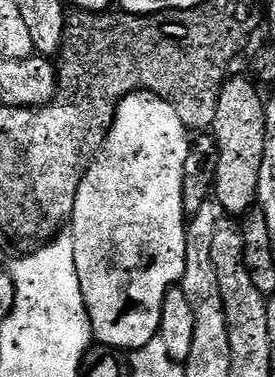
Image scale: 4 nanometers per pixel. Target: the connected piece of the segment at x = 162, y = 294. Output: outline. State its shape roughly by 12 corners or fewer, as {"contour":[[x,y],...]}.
{"contour":[[120,100],[78,185],[74,269],[101,347],[161,334],[183,280],[190,128]]}

